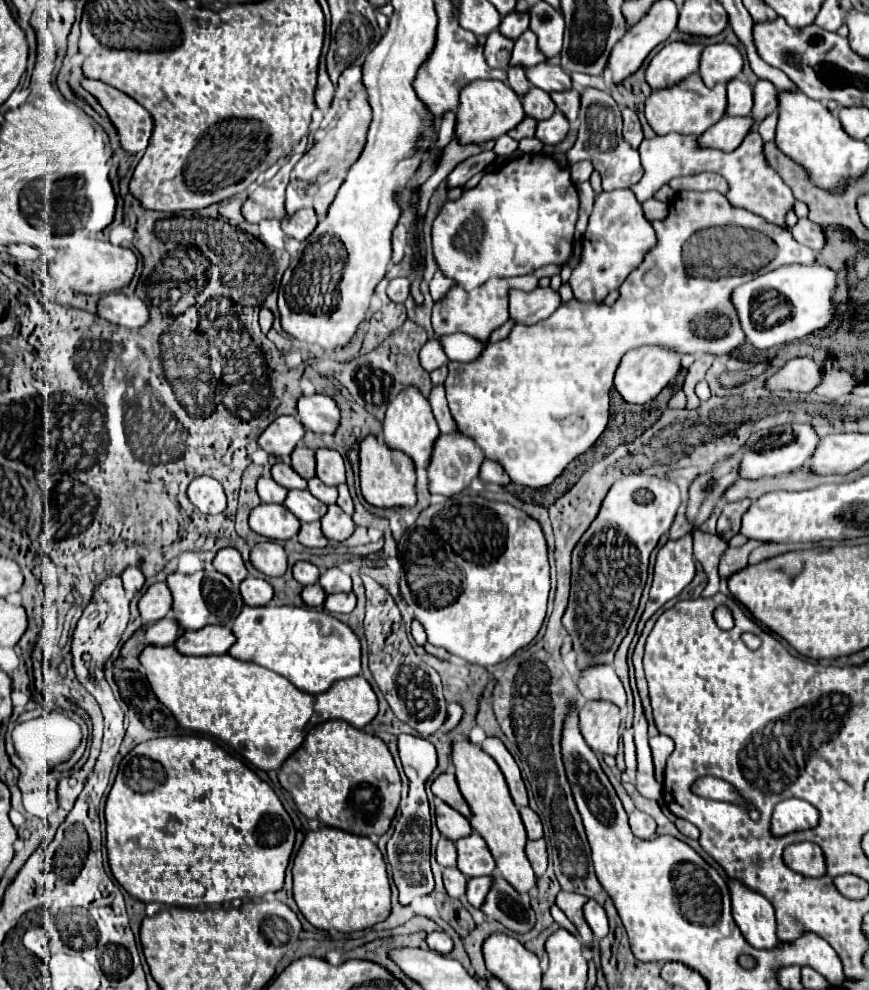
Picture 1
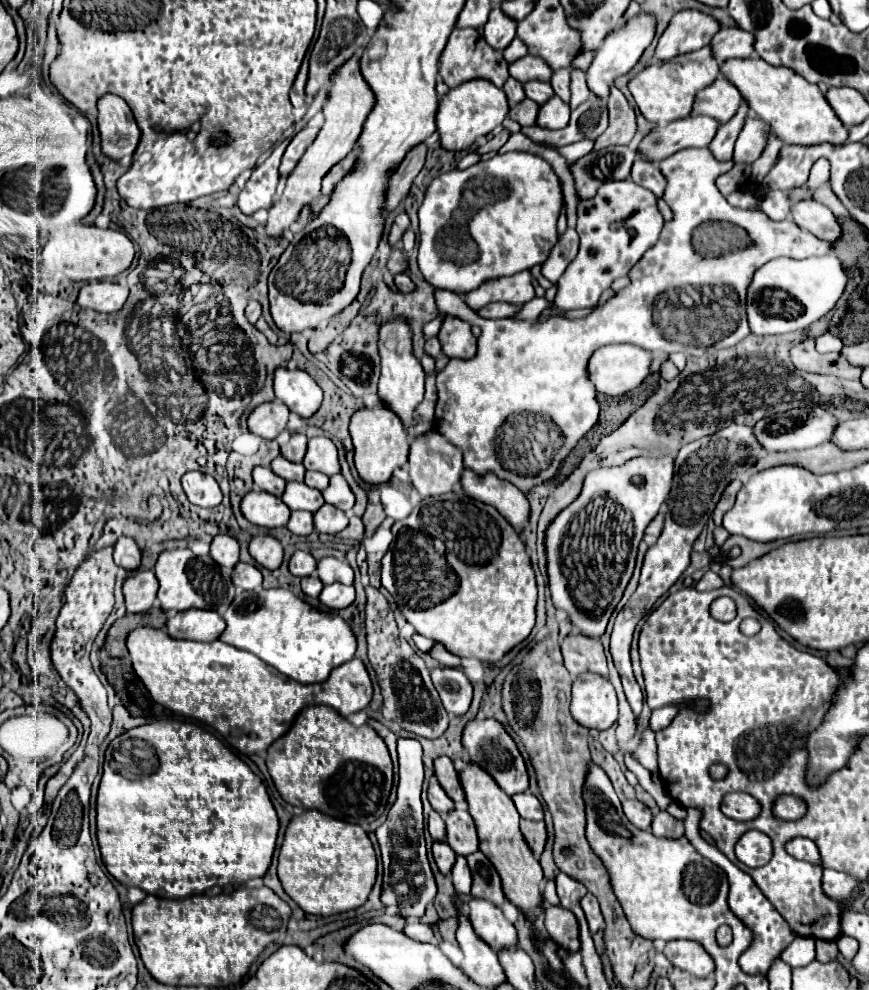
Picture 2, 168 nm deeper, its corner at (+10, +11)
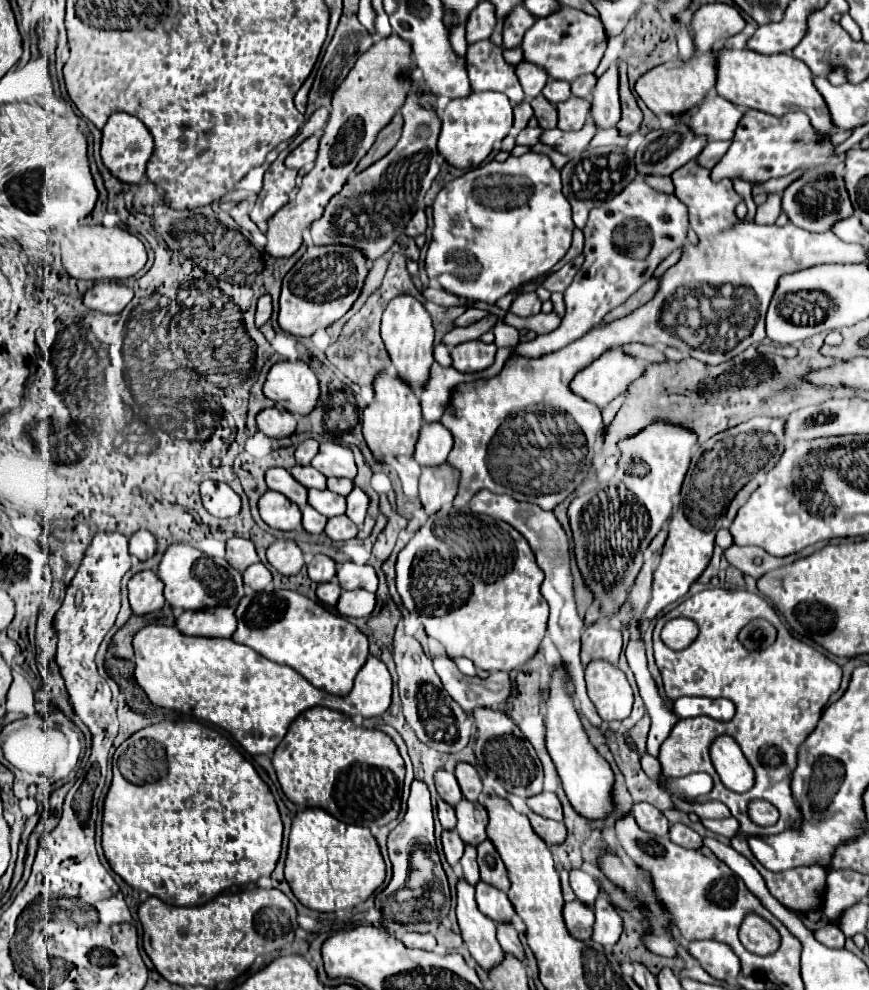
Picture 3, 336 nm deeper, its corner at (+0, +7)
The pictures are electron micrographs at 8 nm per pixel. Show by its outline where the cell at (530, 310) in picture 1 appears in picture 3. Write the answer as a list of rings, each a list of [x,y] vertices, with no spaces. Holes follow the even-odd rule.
[[[468,308],[458,320],[456,320],[456,326],[468,326],[472,322],[478,322],[482,318],[486,318],[490,312],[488,310],[480,310],[480,308]]]

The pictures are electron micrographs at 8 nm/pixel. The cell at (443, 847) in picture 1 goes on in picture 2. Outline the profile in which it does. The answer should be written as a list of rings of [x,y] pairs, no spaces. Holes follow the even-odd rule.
[[[432,810],[432,812],[430,812],[428,830],[430,830],[430,834],[432,834],[432,838],[434,838],[434,840],[444,840],[444,836],[446,836],[444,820],[442,820],[442,816],[440,816],[436,810]]]

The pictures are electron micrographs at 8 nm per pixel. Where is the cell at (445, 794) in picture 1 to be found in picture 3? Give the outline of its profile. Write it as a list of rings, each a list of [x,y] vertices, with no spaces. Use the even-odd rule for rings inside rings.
[[[458,762],[456,770],[454,770],[454,776],[460,784],[460,790],[462,790],[464,798],[470,800],[470,802],[476,802],[480,792],[482,792],[482,782],[480,782],[480,776],[474,770],[474,766],[470,766],[466,762]]]

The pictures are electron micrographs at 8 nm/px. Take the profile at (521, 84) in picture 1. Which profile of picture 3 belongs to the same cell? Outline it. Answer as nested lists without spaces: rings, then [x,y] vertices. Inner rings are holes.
[[[524,100],[524,102],[520,102],[520,104],[514,106],[514,128],[516,130],[526,128],[526,124],[528,124],[530,118],[532,118],[532,106],[530,106],[528,100]]]

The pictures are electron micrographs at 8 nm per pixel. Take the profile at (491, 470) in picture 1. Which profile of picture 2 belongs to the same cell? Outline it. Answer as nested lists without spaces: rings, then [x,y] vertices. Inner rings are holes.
[[[472,470],[462,472],[460,484],[468,498],[492,504],[518,532],[522,532],[524,526],[528,524],[530,520],[528,498],[522,492],[518,492],[512,484],[498,480],[494,474],[478,476]]]

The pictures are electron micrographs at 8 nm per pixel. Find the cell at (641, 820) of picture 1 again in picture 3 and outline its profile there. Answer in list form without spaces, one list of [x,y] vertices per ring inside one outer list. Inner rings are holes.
[[[638,802],[638,804],[634,804],[632,814],[634,814],[634,818],[636,818],[636,822],[638,822],[638,826],[642,830],[646,830],[650,834],[658,834],[658,836],[666,836],[668,834],[670,824],[668,824],[666,816],[658,808],[654,808],[652,804]]]

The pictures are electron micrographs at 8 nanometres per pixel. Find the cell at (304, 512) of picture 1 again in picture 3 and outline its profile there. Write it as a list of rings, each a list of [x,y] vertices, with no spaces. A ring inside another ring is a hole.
[[[308,490],[308,504],[318,510],[322,516],[332,518],[332,516],[340,516],[346,510],[346,500],[330,490]]]

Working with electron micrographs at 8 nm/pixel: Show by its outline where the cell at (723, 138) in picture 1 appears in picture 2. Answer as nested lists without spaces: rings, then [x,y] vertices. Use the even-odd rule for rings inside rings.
[[[688,116],[688,120],[674,120],[668,126],[652,128],[638,146],[640,152],[644,152],[644,160],[662,162],[682,148],[708,146],[718,126],[720,124],[708,116]]]

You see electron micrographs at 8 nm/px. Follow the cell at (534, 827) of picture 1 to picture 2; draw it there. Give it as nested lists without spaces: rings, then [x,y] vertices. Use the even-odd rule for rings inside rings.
[[[522,792],[522,794],[516,794],[512,796],[516,808],[518,808],[518,814],[526,820],[544,820],[544,808],[540,804],[540,800],[530,794],[530,792]]]

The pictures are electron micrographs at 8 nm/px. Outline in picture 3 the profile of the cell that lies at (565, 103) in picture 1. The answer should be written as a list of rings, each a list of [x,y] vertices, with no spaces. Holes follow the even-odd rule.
[[[594,74],[580,76],[578,80],[572,82],[572,94],[578,96],[578,98],[590,98],[594,86],[596,86],[596,78],[594,78]]]

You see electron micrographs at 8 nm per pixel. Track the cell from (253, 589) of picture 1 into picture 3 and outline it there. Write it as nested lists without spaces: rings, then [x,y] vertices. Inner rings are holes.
[[[252,564],[244,572],[244,586],[252,590],[264,590],[272,582],[272,574],[264,564]]]

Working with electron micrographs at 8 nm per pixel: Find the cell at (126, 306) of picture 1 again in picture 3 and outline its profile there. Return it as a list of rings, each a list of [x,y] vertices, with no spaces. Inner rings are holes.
[[[98,282],[84,294],[84,306],[102,314],[120,314],[134,298],[132,288],[118,282]]]

